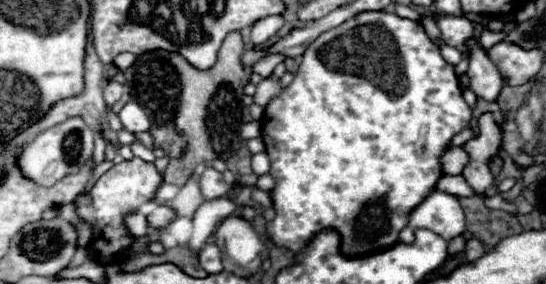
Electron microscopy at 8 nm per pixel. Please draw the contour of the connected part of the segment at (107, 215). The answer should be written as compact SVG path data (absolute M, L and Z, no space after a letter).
M134 158L132 162L124 160L122 164L112 166L94 184L90 194L78 196L78 214L94 226L94 236L90 244L96 248L102 264L112 262L122 250L126 250L132 244L134 236L128 234L128 228L124 226L124 214L152 200L160 182L162 182L162 176L156 172L154 164L144 164L142 160Z

